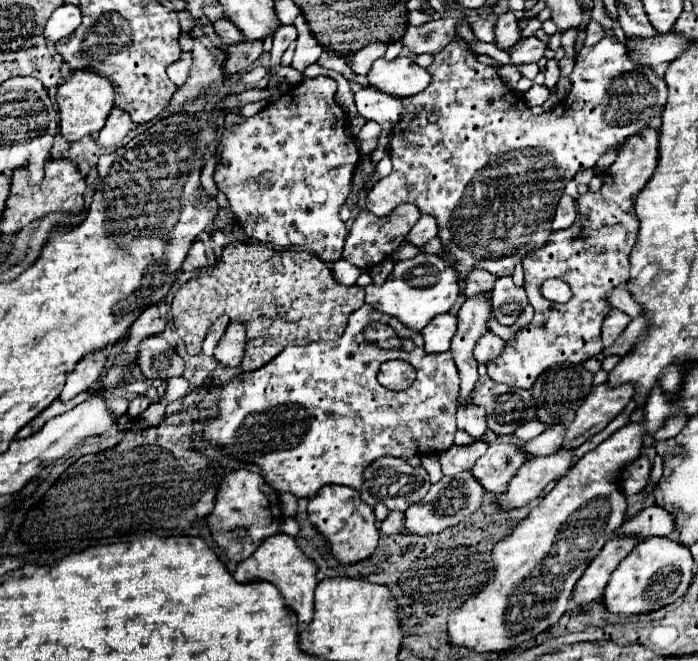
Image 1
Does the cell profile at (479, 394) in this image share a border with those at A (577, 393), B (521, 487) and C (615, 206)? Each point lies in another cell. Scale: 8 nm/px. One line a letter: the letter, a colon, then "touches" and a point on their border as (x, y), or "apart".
A: touches (534, 403)
B: apart
C: touches (506, 384)

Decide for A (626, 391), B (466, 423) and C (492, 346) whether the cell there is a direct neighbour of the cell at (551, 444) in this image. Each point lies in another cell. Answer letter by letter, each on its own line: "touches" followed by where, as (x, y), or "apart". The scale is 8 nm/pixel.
A: touches (562, 437)
B: apart
C: apart

